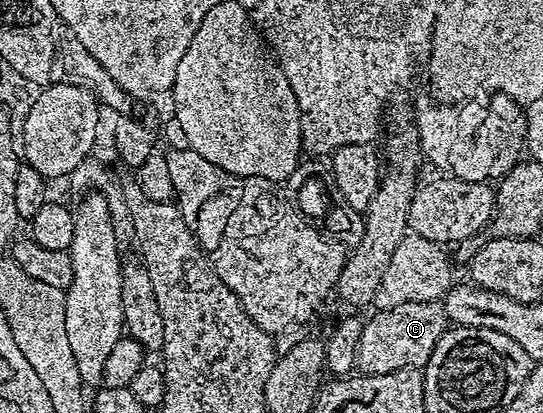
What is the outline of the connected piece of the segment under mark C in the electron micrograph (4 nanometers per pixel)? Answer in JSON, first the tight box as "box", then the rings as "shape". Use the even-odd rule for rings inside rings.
{"box":[356,301,450,375],"shape":[[[440,301],[407,303],[388,311],[377,310],[375,314],[372,320],[369,318],[364,324],[356,354],[356,367],[362,375],[385,375],[394,373],[394,369],[407,367],[423,369],[430,361],[430,353],[434,353],[434,345],[438,345],[450,323]]]}

